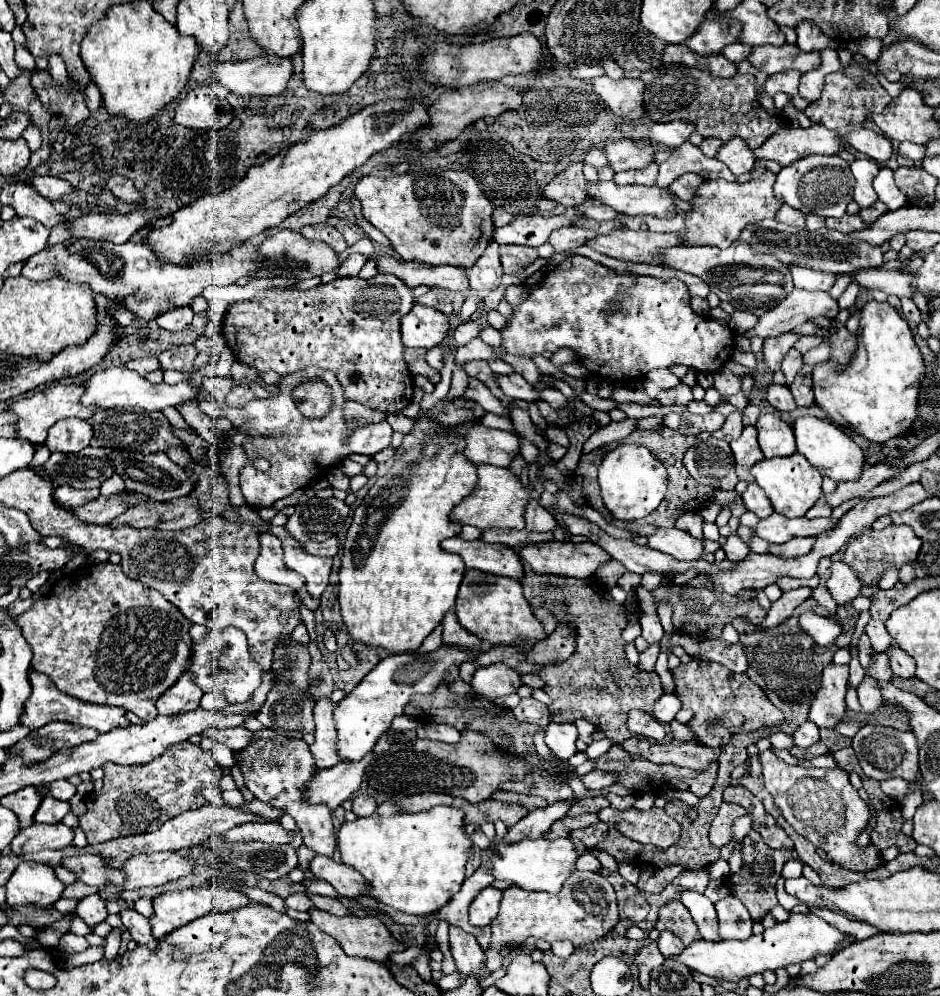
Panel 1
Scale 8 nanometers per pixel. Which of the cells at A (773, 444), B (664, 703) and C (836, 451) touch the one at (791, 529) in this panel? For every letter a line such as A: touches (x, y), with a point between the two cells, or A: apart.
A: apart
B: apart
C: apart

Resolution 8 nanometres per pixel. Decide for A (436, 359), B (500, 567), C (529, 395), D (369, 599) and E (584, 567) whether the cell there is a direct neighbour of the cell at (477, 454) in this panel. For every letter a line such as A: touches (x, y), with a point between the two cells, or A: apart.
A: apart
B: apart
C: apart
D: touches (464, 449)
E: apart

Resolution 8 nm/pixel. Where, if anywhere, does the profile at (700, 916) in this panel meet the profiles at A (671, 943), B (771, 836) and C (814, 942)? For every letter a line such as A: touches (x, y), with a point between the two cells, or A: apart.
A: apart
B: apart
C: touches (711, 940)

